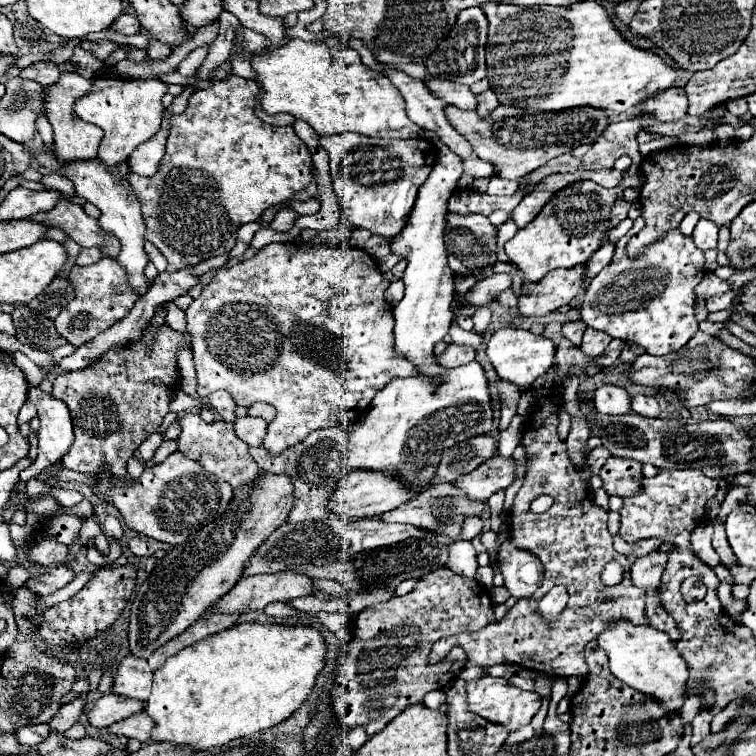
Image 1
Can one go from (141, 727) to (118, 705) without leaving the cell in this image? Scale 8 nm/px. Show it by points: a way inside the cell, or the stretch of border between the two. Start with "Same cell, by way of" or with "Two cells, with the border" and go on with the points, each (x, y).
Two cells, with the border (108, 727), (111, 724), (115, 724), (115, 722), (126, 720), (127, 718), (129, 718), (129, 716), (134, 716), (138, 713), (144, 713)

